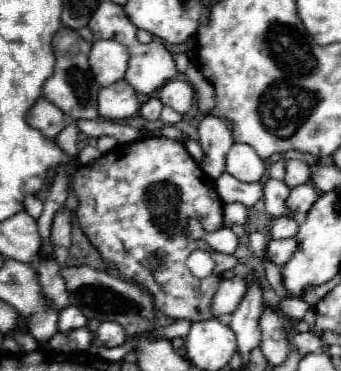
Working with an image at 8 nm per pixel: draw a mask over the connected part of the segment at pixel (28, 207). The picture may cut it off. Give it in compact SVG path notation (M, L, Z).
M26 196L24 198L24 210L32 216L32 218L38 218L42 214L42 202L36 198L36 196Z

